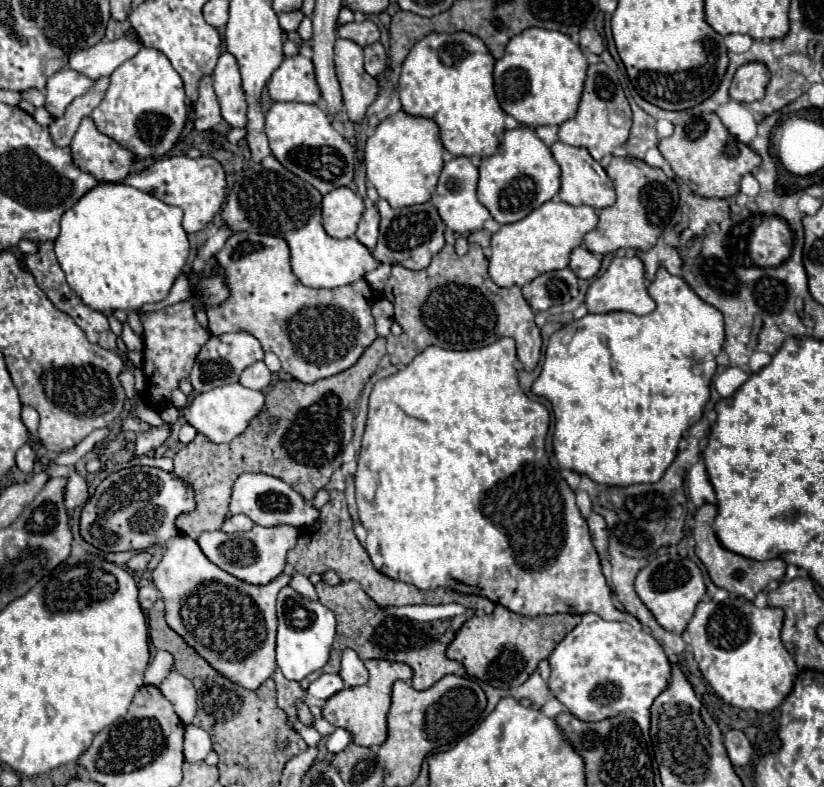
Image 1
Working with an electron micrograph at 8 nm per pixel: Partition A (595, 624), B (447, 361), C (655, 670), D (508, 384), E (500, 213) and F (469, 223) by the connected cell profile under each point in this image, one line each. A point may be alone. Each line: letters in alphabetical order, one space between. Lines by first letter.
A C
B D
E
F

